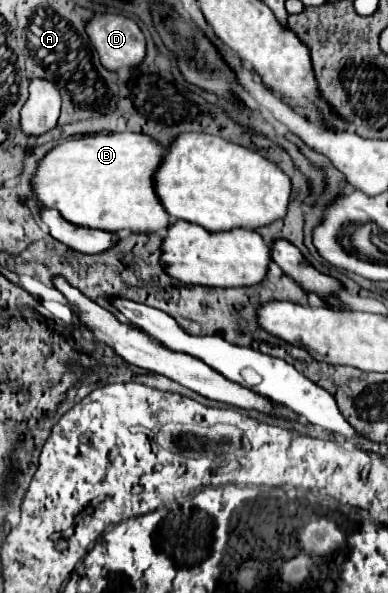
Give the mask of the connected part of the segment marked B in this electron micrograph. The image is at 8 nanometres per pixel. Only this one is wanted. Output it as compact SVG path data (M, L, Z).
M108 133L108 135L88 135L88 137L80 137L80 139L70 139L70 141L64 141L64 143L58 143L54 149L50 149L40 161L38 161L38 167L30 179L32 183L32 193L34 193L34 199L38 203L38 207L42 209L56 209L62 219L66 219L68 223L76 223L78 227L90 227L90 229L102 229L102 231L134 231L134 233L144 233L146 229L148 231L158 231L158 229L166 229L170 225L170 217L168 213L164 211L160 199L156 197L154 193L154 181L152 181L152 175L154 175L154 169L156 165L160 165L162 161L162 155L164 155L164 147L156 145L148 135L142 135L142 133Z

